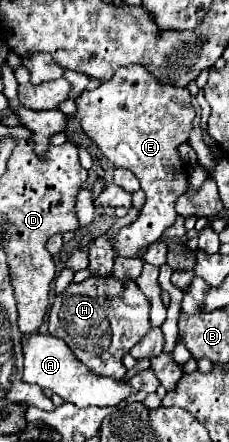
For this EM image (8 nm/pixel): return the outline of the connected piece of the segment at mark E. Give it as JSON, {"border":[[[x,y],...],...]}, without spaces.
{"border":[[[121,66],[107,84],[101,84],[97,90],[91,90],[91,92],[85,90],[77,98],[77,114],[75,116],[79,118],[83,132],[103,150],[103,154],[115,166],[131,170],[137,176],[137,180],[141,182],[141,190],[145,192],[147,200],[145,200],[137,220],[129,226],[123,226],[111,238],[111,248],[115,250],[117,256],[137,258],[141,254],[141,250],[145,250],[149,244],[159,240],[161,234],[177,220],[179,214],[175,212],[175,200],[187,192],[189,172],[187,172],[187,168],[183,168],[185,164],[179,154],[179,146],[189,140],[189,134],[193,130],[195,108],[191,106],[191,94],[187,88],[175,88],[175,86],[161,84],[143,66],[141,68]]]}

